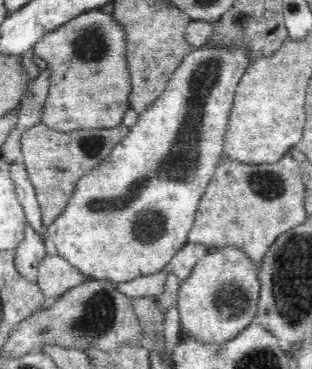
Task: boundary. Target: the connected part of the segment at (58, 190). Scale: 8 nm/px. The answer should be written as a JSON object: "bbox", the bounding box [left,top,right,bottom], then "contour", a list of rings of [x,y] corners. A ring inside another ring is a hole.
{"bbox":[21,122,129,227],"contour":[[[40,122],[22,134],[21,153],[29,178],[33,183],[40,210],[42,224],[48,227],[64,211],[68,198],[73,194],[77,181],[94,166],[103,162],[115,146],[128,135],[129,128],[123,123],[113,128],[93,130],[56,131]]]}

